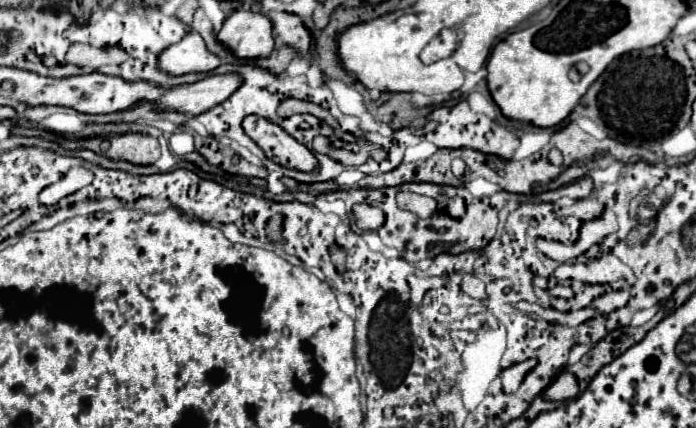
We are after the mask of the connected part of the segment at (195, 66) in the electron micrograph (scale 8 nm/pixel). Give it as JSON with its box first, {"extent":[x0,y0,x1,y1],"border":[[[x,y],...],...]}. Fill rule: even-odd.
{"extent":[159,31,219,75],"border":[[[189,31],[179,43],[165,49],[159,57],[159,69],[169,75],[185,75],[199,71],[213,71],[219,67],[219,57],[207,51],[203,37],[197,31]]]}

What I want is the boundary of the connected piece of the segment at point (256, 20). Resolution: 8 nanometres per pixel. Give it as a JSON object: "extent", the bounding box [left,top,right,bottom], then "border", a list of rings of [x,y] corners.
{"extent":[217,11,273,59],"border":[[[237,11],[217,33],[217,41],[239,59],[269,57],[273,51],[273,25],[261,13]]]}

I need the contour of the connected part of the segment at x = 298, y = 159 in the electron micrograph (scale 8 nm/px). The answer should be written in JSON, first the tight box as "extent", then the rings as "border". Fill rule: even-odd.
{"extent":[243,115,319,173],"border":[[[249,115],[243,121],[243,129],[273,163],[303,173],[311,173],[319,167],[315,155],[305,145],[295,141],[289,133],[285,133],[279,125],[257,115]]]}

